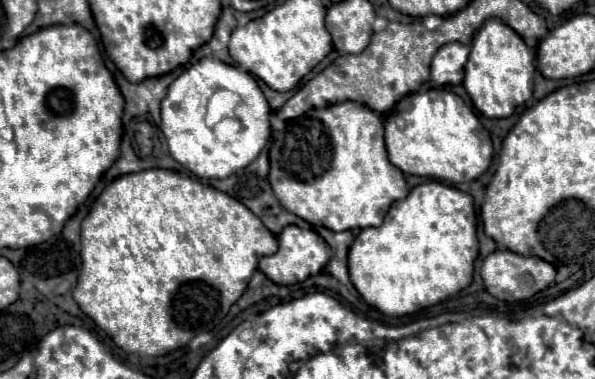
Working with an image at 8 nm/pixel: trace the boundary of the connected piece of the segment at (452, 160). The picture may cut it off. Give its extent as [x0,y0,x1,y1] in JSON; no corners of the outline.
[385,89,492,183]

